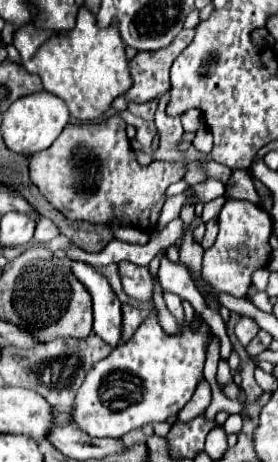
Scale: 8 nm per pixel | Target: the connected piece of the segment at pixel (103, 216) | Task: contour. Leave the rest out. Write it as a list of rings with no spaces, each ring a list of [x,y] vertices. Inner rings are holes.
[[[111,115],[99,123],[69,123],[49,149],[29,155],[31,181],[67,219],[95,225],[107,225],[119,219],[141,231],[151,231],[157,225],[159,211],[165,203],[163,193],[183,177],[185,161],[139,165],[133,157],[125,127],[119,115]]]

